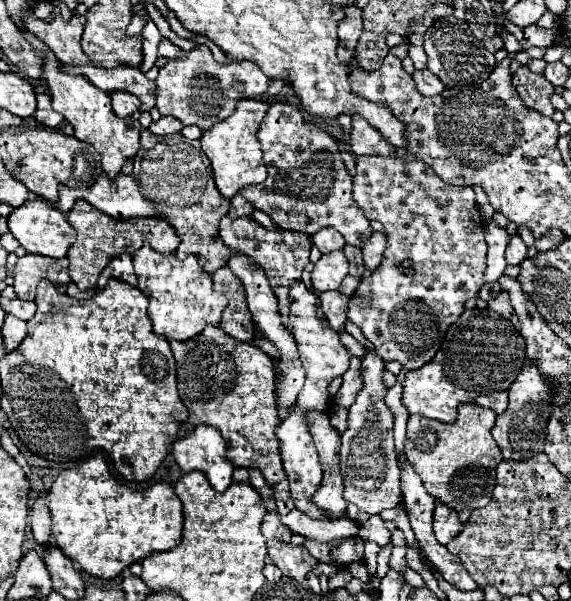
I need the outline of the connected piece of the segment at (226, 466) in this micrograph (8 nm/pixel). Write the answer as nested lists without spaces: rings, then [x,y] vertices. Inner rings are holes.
[[[198,425],[190,435],[172,445],[172,455],[184,473],[202,471],[210,485],[222,493],[232,483],[232,463],[224,459],[226,441],[210,425]]]

